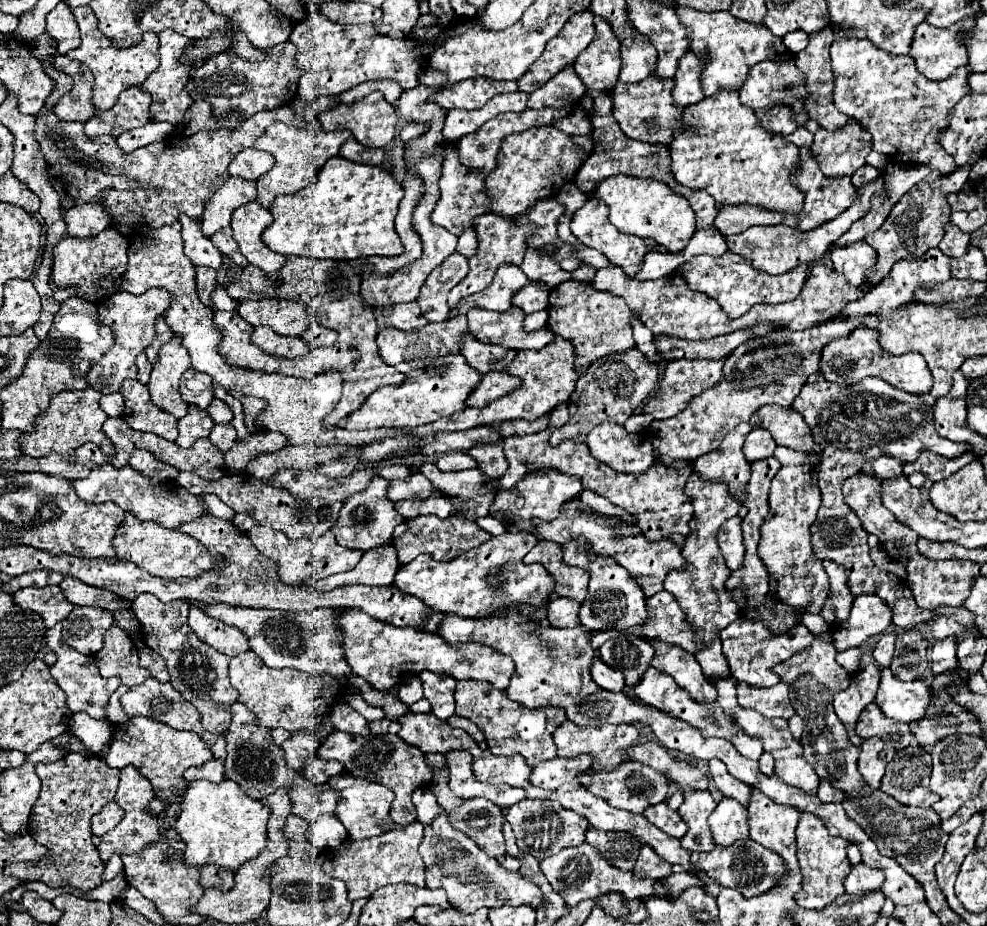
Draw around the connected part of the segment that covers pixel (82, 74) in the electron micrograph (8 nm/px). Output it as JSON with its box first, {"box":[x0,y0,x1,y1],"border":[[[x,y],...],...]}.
{"box":[54,53,94,123],"border":[[[56,53],[54,65],[74,79],[72,89],[60,97],[54,107],[54,113],[62,121],[78,121],[84,123],[94,115],[92,91],[94,91],[94,75],[90,69],[78,61],[72,61],[66,55]]]}

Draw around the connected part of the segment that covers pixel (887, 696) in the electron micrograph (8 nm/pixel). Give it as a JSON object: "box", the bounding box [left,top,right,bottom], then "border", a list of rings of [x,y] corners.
{"box":[876,667,930,723],"border":[[[886,667],[882,669],[876,703],[884,715],[892,717],[894,721],[910,723],[924,717],[924,711],[930,705],[930,687],[922,681],[902,683]]]}

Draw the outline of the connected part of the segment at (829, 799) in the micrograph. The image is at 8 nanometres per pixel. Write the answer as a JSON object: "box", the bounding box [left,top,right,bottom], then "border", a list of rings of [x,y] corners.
{"box":[818,781,844,803],"border":[[[820,781],[818,785],[818,797],[824,801],[824,803],[840,803],[844,799],[844,791],[838,791],[830,785],[830,781]]]}

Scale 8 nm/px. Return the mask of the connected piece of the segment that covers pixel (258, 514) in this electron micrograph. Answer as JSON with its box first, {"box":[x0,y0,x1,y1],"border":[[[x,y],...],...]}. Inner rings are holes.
{"box":[176,473,342,539],"border":[[[180,473],[176,481],[180,481],[180,485],[186,487],[192,495],[206,495],[206,493],[218,495],[236,513],[246,513],[254,521],[258,521],[262,525],[270,525],[272,529],[286,533],[290,539],[322,537],[326,531],[330,531],[334,527],[334,523],[338,521],[338,511],[342,509],[342,503],[338,503],[338,501],[326,505],[324,499],[320,499],[320,497],[298,499],[298,497],[290,495],[286,489],[260,481],[260,479],[252,477],[250,473],[228,473],[218,481],[206,481],[194,473]]]}

